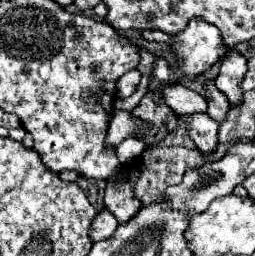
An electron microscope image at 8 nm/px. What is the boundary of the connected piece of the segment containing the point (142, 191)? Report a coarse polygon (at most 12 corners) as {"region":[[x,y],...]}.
{"region":[[184,146],[148,148],[134,194],[150,204],[202,154]]}

